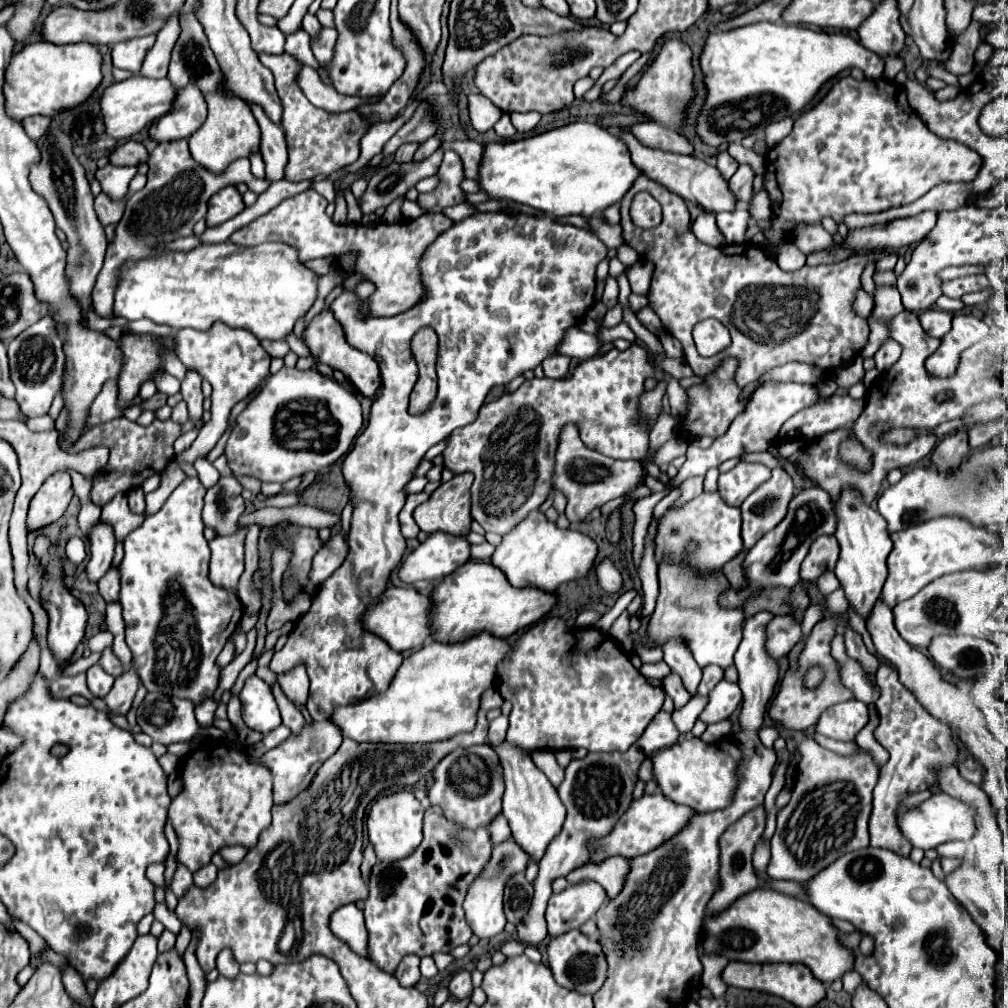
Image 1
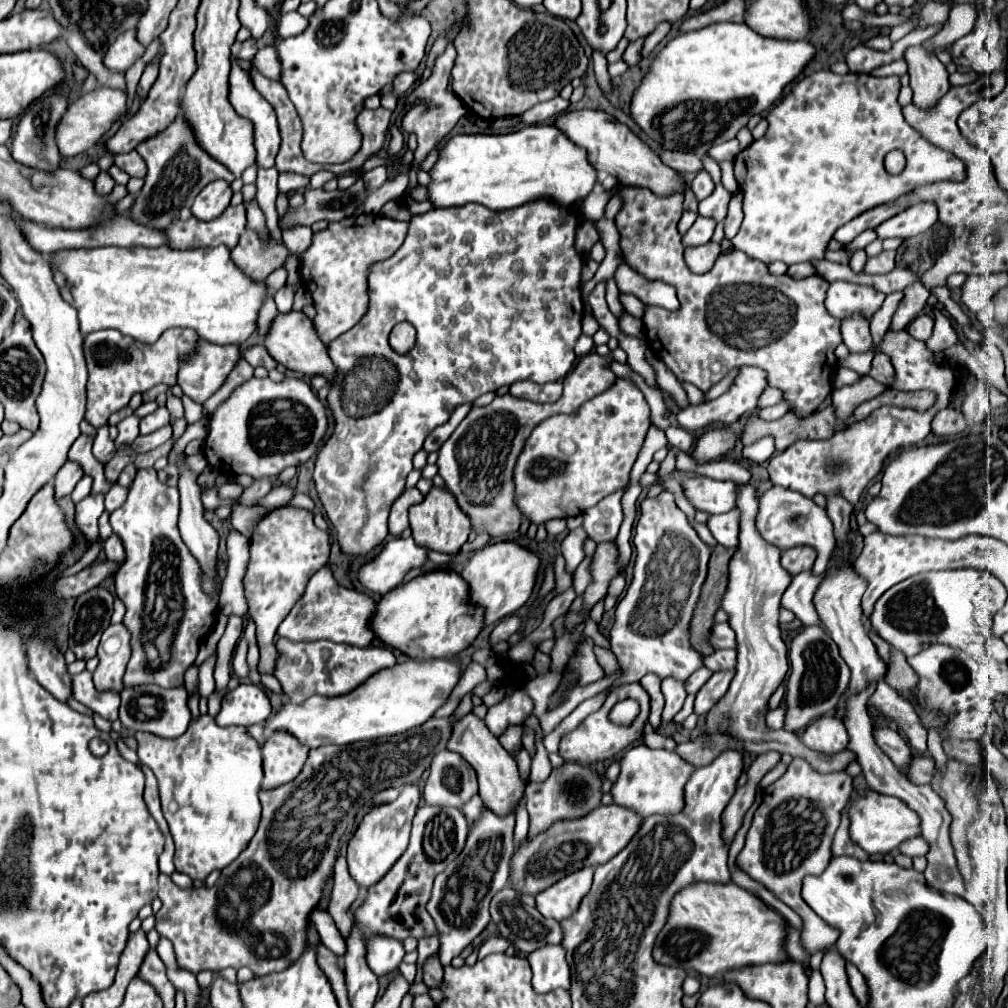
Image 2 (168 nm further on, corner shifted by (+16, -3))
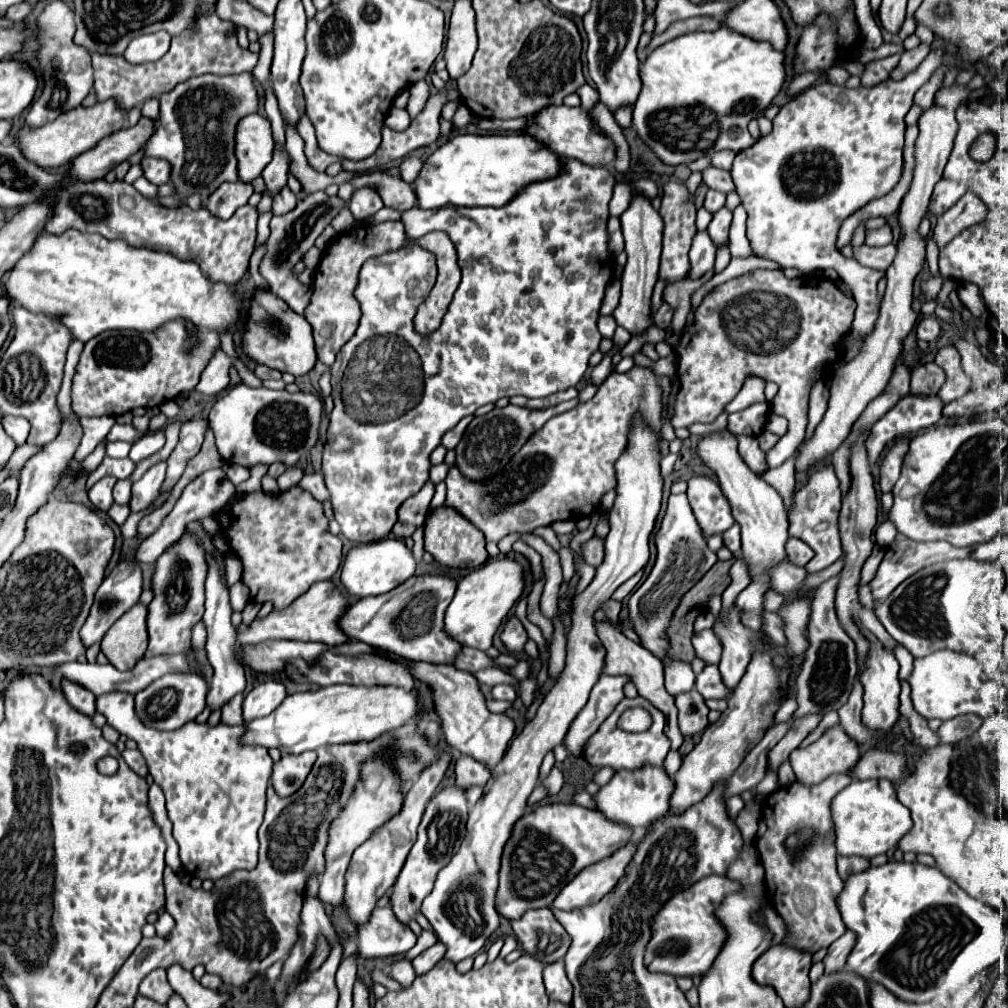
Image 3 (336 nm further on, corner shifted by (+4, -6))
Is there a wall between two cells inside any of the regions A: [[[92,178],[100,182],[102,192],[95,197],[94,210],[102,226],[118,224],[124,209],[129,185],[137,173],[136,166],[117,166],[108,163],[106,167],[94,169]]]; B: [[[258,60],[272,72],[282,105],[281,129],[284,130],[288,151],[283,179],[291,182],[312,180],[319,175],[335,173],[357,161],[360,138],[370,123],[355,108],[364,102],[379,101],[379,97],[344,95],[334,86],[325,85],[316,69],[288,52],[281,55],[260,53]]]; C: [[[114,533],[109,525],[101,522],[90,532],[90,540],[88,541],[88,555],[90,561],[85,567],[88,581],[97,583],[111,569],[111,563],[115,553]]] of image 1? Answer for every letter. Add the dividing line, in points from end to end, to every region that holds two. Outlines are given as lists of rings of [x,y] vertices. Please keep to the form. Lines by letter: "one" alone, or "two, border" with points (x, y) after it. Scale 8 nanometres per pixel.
A: two, border (102, 192), (112, 201), (126, 198)
B: two, border (304, 64), (299, 70), (297, 80), (299, 88), (313, 104), (328, 111), (354, 110)
C: one

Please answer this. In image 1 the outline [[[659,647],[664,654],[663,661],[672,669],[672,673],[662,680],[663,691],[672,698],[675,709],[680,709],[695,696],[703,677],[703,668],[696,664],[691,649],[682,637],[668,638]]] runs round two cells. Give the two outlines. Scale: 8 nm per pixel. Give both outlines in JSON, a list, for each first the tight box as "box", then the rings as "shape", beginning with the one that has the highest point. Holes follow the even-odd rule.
[{"box":[659,637,703,696],"shape":[[[682,637],[668,638],[659,647],[664,654],[663,661],[672,669],[672,673],[679,675],[689,693],[695,696],[703,677],[703,668],[696,664],[686,640]]]},{"box":[662,673,693,709],"shape":[[[669,673],[662,681],[663,691],[672,698],[675,709],[680,709],[692,699],[693,695],[686,689],[684,682],[677,673]]]}]

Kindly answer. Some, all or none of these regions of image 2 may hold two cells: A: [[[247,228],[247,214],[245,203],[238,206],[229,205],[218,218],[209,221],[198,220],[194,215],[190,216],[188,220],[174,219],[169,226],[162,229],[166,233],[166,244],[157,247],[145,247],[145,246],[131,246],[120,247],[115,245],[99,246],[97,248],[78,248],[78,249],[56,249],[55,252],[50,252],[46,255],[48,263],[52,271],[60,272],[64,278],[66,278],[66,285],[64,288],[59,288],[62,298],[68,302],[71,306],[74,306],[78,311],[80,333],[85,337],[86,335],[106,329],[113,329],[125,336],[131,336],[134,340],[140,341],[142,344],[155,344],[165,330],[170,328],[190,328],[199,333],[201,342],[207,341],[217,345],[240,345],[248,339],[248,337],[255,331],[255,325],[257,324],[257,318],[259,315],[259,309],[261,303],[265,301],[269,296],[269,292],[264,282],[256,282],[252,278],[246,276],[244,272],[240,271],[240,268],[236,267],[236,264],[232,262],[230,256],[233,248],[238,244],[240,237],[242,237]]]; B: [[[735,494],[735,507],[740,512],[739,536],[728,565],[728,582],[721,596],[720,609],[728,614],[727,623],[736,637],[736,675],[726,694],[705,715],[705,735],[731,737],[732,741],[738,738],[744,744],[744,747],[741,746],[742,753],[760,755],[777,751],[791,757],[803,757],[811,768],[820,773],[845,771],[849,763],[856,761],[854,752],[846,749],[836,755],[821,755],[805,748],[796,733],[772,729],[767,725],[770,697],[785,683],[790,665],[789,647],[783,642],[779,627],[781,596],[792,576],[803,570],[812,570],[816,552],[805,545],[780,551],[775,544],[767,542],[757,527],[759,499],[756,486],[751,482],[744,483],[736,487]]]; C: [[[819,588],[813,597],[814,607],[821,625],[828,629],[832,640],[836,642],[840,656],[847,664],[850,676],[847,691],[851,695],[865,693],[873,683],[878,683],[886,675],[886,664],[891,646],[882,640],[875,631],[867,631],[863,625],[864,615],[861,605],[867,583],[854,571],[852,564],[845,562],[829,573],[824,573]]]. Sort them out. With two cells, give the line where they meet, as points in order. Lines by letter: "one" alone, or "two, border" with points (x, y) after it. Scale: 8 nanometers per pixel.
A: two, border (165, 245), (176, 249), (188, 249), (222, 244), (231, 250)
B: two, border (781, 551), (781, 565), (791, 576)
C: two, border (869, 631), (869, 638), (873, 642), (877, 653), (885, 660)

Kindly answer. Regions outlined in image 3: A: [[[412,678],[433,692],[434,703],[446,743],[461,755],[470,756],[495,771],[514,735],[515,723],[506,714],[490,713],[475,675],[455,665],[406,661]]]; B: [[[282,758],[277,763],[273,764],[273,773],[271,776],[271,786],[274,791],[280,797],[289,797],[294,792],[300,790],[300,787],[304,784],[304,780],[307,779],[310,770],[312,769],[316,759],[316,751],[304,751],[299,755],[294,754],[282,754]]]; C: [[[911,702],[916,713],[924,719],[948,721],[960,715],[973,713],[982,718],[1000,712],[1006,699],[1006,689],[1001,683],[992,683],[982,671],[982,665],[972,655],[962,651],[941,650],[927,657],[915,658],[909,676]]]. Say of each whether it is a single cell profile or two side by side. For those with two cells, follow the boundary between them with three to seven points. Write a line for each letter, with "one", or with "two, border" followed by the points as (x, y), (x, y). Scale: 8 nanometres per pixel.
A: one
B: one
C: one

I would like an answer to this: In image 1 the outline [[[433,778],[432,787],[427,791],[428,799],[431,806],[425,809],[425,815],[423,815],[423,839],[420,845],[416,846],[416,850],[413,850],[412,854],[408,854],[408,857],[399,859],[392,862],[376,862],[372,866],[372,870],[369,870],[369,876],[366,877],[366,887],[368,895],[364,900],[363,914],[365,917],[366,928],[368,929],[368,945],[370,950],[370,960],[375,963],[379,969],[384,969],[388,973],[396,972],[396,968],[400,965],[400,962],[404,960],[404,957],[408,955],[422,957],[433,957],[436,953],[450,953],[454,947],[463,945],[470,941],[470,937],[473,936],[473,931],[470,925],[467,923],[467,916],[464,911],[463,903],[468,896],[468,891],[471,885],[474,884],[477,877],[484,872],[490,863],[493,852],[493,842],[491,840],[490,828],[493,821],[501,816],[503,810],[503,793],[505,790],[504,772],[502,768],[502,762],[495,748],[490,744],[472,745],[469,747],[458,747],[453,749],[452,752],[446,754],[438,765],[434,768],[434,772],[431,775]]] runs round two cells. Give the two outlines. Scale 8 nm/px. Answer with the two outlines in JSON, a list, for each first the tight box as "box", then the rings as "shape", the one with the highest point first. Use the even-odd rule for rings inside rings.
[{"box":[427,744,505,832],"shape":[[[480,744],[480,745],[472,745],[469,747],[458,747],[457,749],[453,749],[452,752],[446,754],[446,756],[441,760],[438,765],[434,768],[434,772],[431,775],[433,778],[432,787],[427,791],[428,799],[430,801],[431,806],[438,806],[442,809],[444,813],[445,820],[449,822],[449,824],[456,824],[459,825],[463,829],[468,829],[469,832],[477,831],[479,828],[490,828],[493,821],[501,816],[503,810],[503,793],[505,790],[505,782],[504,782],[504,772],[502,768],[502,762],[498,753],[496,753],[495,748],[492,747],[490,744]]]},{"box":[363,807,493,973],"shape":[[[440,807],[426,808],[423,815],[423,839],[416,850],[398,861],[376,862],[366,877],[368,895],[364,900],[363,914],[368,929],[370,960],[379,969],[394,973],[408,955],[422,958],[433,957],[436,953],[449,954],[454,947],[468,943],[473,931],[467,923],[463,903],[471,885],[490,863],[492,852],[493,842],[487,828],[469,832],[459,825],[449,824]]]}]

